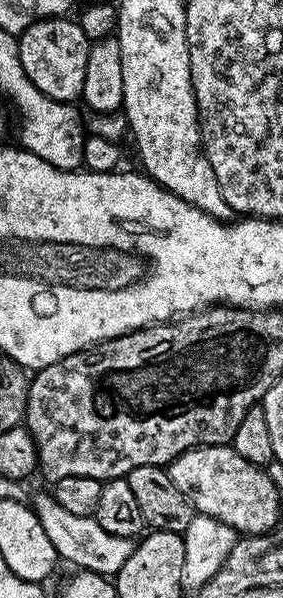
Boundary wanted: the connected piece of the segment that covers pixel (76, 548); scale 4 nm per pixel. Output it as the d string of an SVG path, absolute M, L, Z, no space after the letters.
M48 491L37 492L31 499L31 507L39 518L43 530L47 530L47 538L51 538L51 546L55 546L58 557L65 560L77 570L86 572L98 572L106 578L116 577L117 572L131 558L135 544L130 537L112 536L99 526L99 522L92 516L76 516L71 510L63 510L59 502Z

